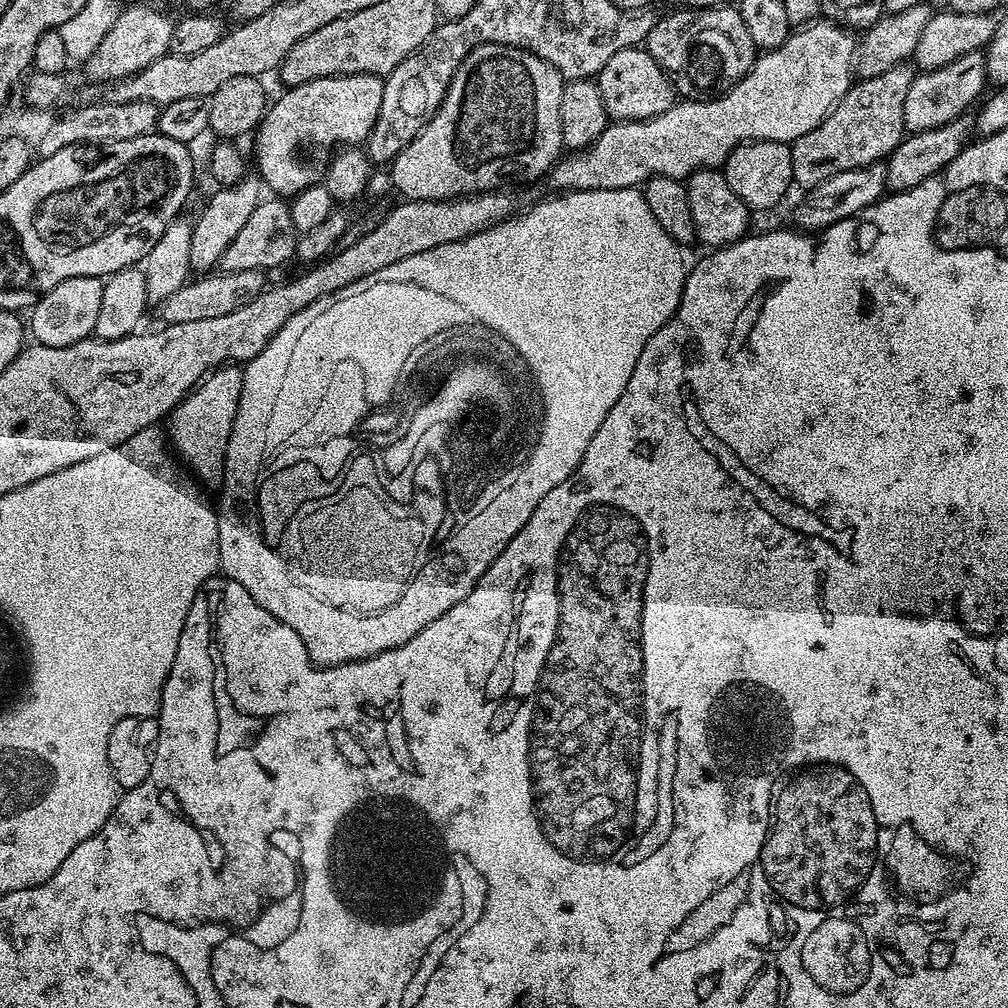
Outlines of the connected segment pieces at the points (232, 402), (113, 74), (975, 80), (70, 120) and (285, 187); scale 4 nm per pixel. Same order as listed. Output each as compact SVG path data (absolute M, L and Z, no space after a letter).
M233 364L221 365L189 392L169 415L173 451L176 450L193 472L208 484L219 485L223 481L226 446L237 416L243 385L241 367Z
M132 4L129 8L121 7L116 21L109 32L102 38L101 45L88 57L86 67L92 80L111 82L124 76L133 76L138 70L158 62L158 58L169 55L173 18L167 16L160 8L152 4Z
M983 51L962 54L962 58L954 58L954 62L938 66L938 70L921 71L913 75L910 91L906 93L905 129L914 133L934 130L938 126L946 126L946 122L954 122L954 118L965 115L969 111L968 107L985 95L984 84L988 83L988 62Z
M101 102L101 104L88 104L85 108L76 108L73 107L71 110L73 112L68 112L65 114L61 120L56 120L47 125L44 128L42 135L39 137L38 140L38 152L41 157L49 156L50 154L58 154L58 150L62 150L66 146L74 146L75 144L109 144L110 142L126 142L126 138L138 138L139 136L147 136L149 133L153 131L157 127L157 115L158 115L158 108L157 105L151 104L150 102L120 102L118 104L110 104L107 102Z
M370 74L353 76L327 76L302 86L294 86L281 91L281 96L271 101L263 119L255 129L256 164L260 167L259 175L269 193L280 198L297 196L302 190L321 183L328 171L328 161L334 150L341 146L360 146L367 141L374 122L378 118L378 106L382 106L384 81L381 77Z

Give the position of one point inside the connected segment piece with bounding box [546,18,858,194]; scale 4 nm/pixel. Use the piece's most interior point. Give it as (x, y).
(790, 89)

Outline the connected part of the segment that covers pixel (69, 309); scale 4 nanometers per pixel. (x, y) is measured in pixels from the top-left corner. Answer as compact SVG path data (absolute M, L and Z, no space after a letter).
M79 276L58 282L58 286L54 286L39 297L40 301L37 304L35 301L31 305L31 339L42 346L54 346L55 348L89 339L96 330L98 309L102 306L103 289L104 280L99 276Z

